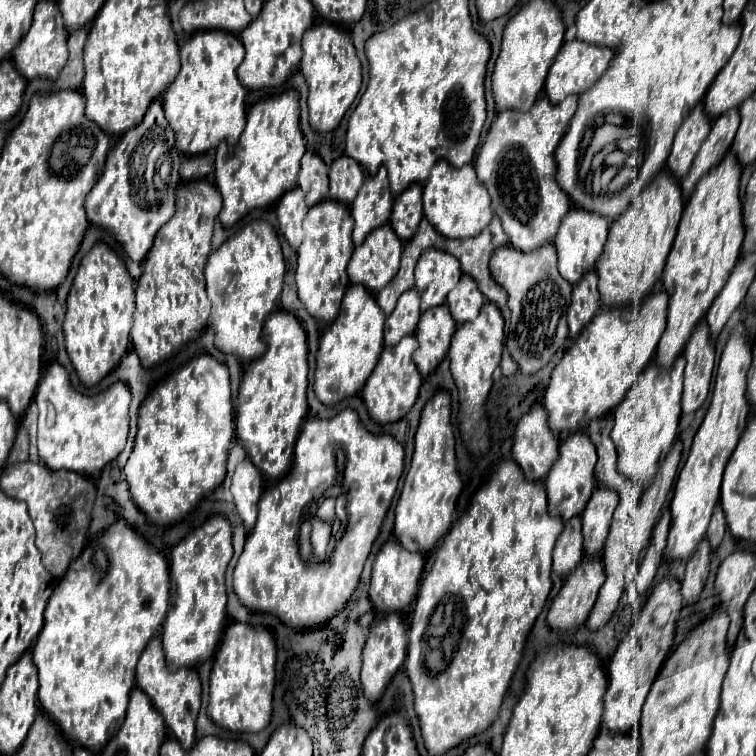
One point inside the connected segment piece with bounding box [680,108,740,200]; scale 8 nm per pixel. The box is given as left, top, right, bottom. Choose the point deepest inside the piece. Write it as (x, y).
(724, 127)

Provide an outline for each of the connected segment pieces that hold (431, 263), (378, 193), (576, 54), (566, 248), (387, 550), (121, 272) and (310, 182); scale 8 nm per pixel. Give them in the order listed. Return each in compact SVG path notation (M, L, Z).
M438 248L424 250L416 264L416 288L422 298L420 310L426 312L428 308L444 304L460 276L460 262L452 254Z
M380 168L376 176L366 176L356 200L350 204L354 216L354 244L362 244L364 238L378 228L380 224L388 222L392 212L394 196L388 186L386 168Z
M572 40L572 42L564 42L554 64L550 66L550 72L546 76L546 96L552 104L560 104L560 100L564 100L568 94L582 94L586 92L610 66L610 60L614 56L612 48L600 48L598 44L586 44L582 40Z
M576 206L568 210L568 216L564 218L564 224L560 224L560 232L554 238L554 246L558 250L558 270L570 284L576 284L584 272L594 270L594 264L608 236L608 228L610 220L606 216L600 216L598 212L588 212Z
M392 536L376 554L374 566L372 566L372 582L370 582L370 600L378 612L402 612L412 602L418 580L424 566L424 554L420 550L410 552L400 544L396 536Z
M104 242L82 258L74 284L66 300L64 338L68 356L86 386L100 382L112 368L118 366L124 352L130 348L130 328L134 316L134 278L128 274L122 258Z
M306 152L302 156L298 186L304 192L308 206L314 206L328 198L328 166L316 152Z

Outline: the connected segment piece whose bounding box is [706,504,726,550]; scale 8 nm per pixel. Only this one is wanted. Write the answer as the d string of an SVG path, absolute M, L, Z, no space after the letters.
M720 504L714 508L714 514L712 514L712 520L710 520L710 526L708 526L708 542L712 546L712 550L718 548L718 544L722 542L722 536L724 536L724 530L726 530L726 520L724 520L724 512L720 508Z

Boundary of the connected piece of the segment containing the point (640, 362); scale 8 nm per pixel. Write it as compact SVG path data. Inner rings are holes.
M654 288L640 304L640 312L614 312L614 306L602 308L596 320L580 332L576 342L552 370L544 394L548 426L556 434L584 430L592 418L612 412L620 400L624 400L628 388L632 388L638 374L656 352L658 340L666 328L666 310L668 294L664 288Z

